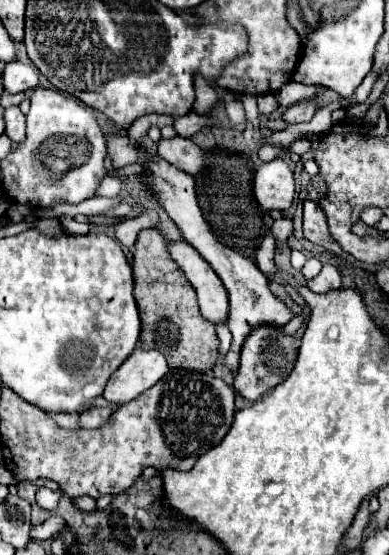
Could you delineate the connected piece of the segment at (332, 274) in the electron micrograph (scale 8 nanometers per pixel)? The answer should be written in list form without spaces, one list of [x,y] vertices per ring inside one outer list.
[[[326,263],[316,277],[308,279],[308,289],[314,291],[314,293],[328,293],[330,289],[336,289],[336,287],[340,287],[340,285],[342,285],[342,283],[340,283],[340,273],[338,273],[338,269],[336,269],[334,265],[330,265],[330,263]]]

